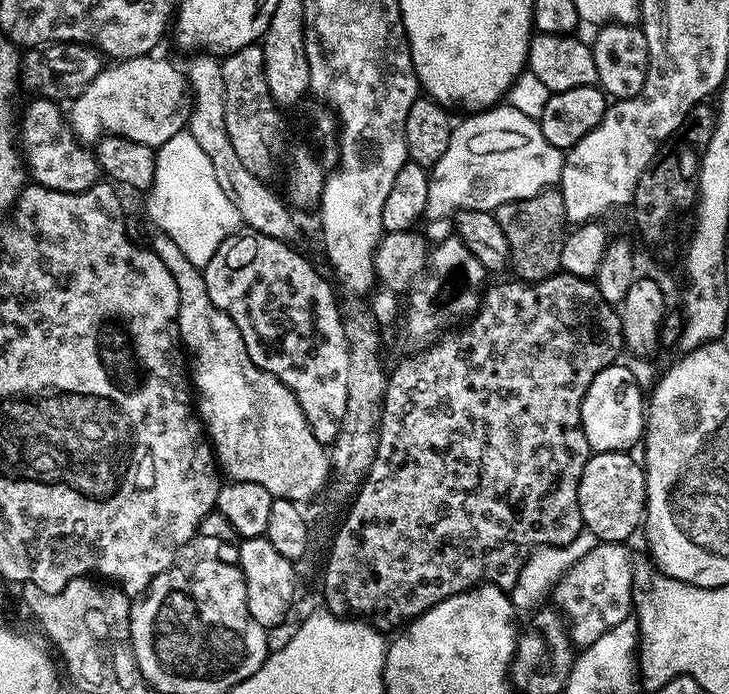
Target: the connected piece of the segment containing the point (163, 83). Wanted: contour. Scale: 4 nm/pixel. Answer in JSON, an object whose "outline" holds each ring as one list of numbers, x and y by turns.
{"outline":[[149,54,102,67,80,96,71,101,69,108,72,108,68,112,71,135,85,146,113,135,155,150,170,142,174,134,187,129,192,97,185,73,163,60,160,54]]}

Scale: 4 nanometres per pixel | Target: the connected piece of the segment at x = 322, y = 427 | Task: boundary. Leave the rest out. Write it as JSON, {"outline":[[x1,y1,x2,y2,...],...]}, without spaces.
{"outline":[[238,230,218,246,214,258,210,258,202,271,210,302,236,323,242,342,246,342,248,357,293,392,306,414,314,438,331,446,347,408,348,344,340,320,340,304,331,286,316,273,315,266,302,253,295,252,292,247,291,243,275,240,261,232]]}

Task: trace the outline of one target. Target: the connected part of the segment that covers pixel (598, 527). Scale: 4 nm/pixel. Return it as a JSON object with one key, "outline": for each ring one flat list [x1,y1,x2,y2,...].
{"outline":[[628,452,593,453,579,479,579,509,585,529,601,543,625,543,643,525,647,490,643,465]]}

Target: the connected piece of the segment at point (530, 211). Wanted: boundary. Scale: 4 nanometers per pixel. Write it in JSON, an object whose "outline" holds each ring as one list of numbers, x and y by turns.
{"outline":[[559,187,547,188,544,192,534,194,534,198,506,202,496,208,494,215,510,246,511,271,521,281,544,280,561,271,562,246,566,235,566,206,562,202]]}

